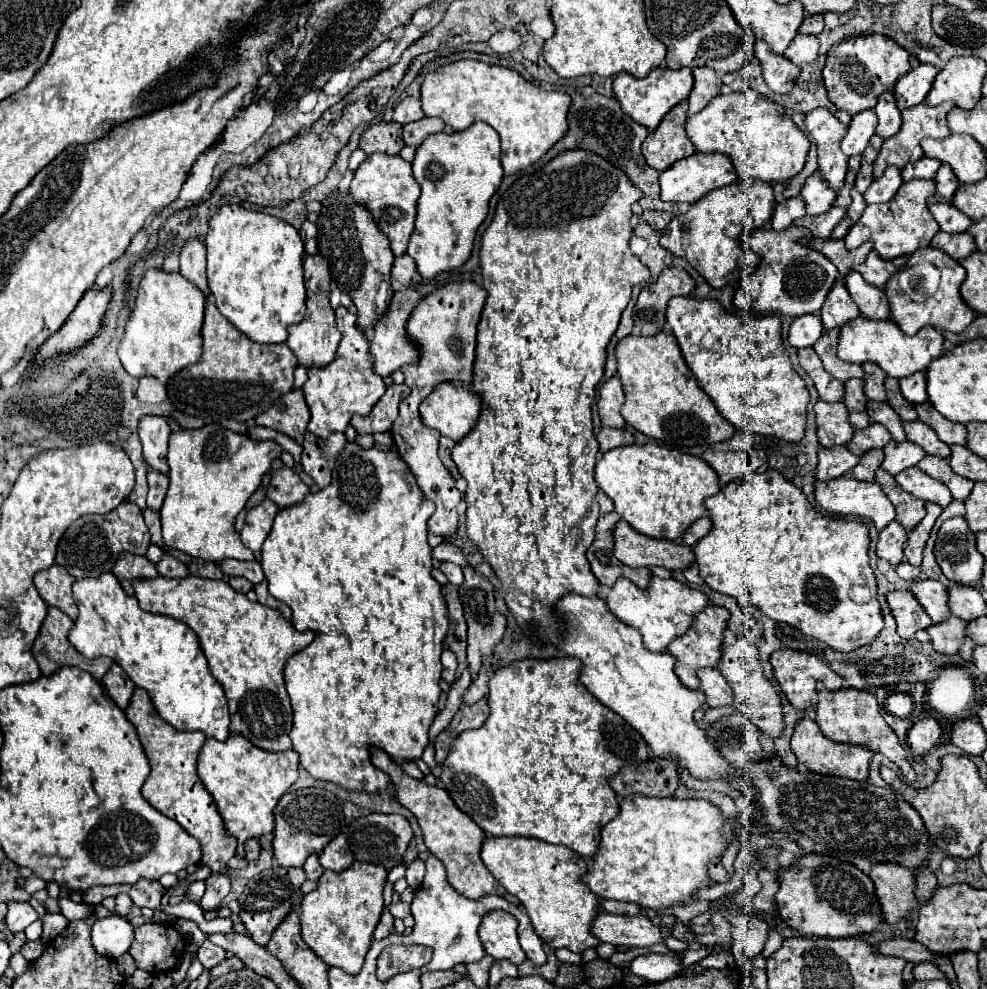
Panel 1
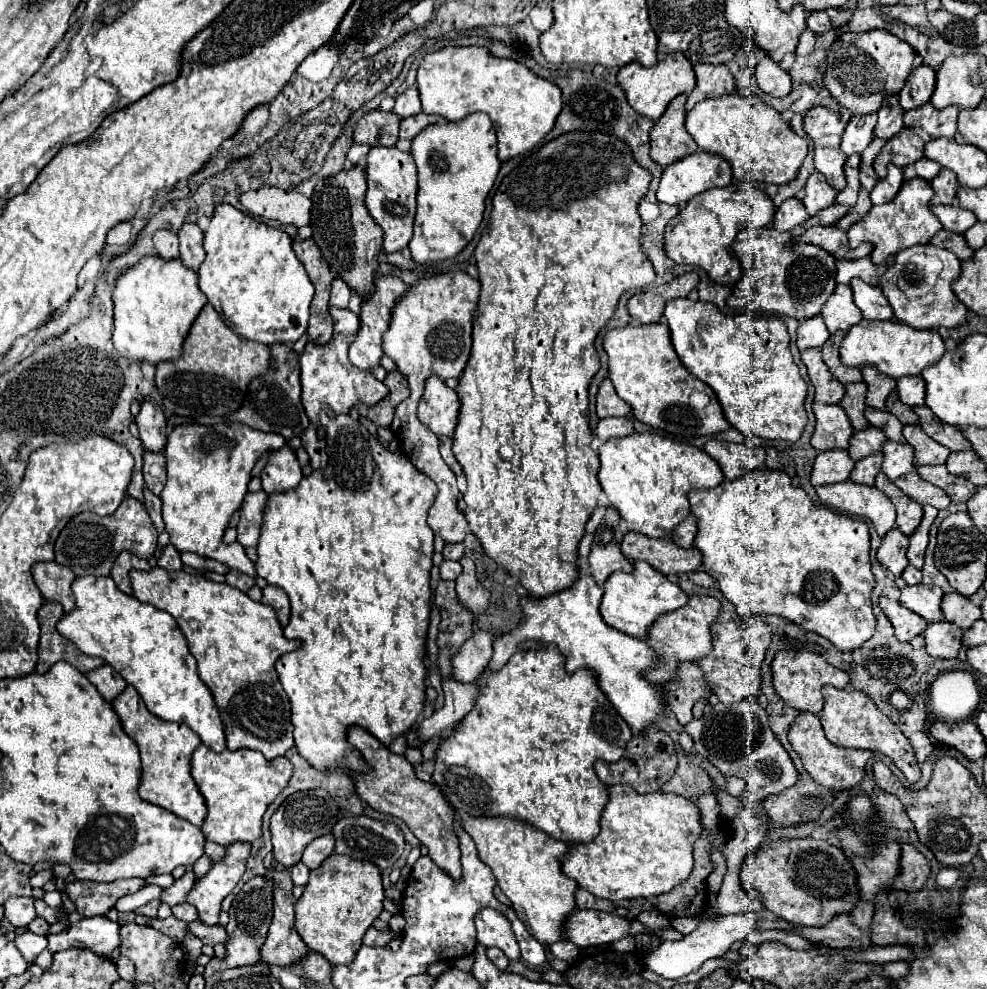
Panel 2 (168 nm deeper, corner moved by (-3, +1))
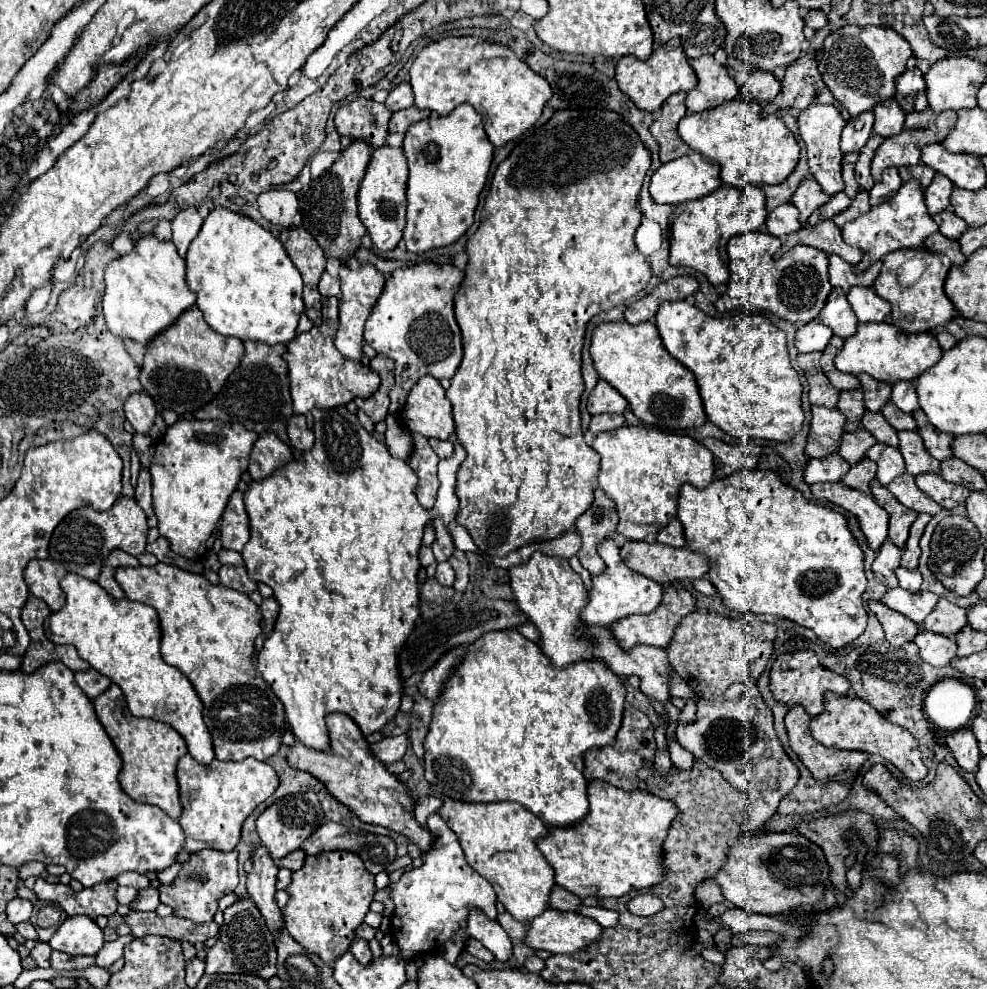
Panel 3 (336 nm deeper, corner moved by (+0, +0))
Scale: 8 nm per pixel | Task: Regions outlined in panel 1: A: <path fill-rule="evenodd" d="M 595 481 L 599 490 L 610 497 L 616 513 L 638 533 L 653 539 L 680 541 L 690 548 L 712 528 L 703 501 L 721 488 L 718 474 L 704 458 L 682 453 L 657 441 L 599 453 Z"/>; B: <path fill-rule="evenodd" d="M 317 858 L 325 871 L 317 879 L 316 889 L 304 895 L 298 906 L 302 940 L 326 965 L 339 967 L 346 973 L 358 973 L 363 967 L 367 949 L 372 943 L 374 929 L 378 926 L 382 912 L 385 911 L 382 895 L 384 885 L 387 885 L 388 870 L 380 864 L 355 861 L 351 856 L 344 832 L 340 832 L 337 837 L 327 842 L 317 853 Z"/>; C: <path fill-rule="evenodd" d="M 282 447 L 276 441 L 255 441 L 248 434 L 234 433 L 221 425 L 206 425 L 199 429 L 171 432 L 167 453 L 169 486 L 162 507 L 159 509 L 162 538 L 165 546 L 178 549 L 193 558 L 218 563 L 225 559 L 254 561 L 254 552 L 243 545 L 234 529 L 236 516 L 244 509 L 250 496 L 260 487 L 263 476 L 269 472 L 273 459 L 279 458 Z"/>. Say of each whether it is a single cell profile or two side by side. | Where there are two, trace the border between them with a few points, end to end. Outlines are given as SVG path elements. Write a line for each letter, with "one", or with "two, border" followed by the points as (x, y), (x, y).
A: two, border (706, 515), (704, 514), (696, 518), (682, 532), (680, 540)
B: two, border (354, 861), (346, 868), (338, 871), (325, 870)
C: one

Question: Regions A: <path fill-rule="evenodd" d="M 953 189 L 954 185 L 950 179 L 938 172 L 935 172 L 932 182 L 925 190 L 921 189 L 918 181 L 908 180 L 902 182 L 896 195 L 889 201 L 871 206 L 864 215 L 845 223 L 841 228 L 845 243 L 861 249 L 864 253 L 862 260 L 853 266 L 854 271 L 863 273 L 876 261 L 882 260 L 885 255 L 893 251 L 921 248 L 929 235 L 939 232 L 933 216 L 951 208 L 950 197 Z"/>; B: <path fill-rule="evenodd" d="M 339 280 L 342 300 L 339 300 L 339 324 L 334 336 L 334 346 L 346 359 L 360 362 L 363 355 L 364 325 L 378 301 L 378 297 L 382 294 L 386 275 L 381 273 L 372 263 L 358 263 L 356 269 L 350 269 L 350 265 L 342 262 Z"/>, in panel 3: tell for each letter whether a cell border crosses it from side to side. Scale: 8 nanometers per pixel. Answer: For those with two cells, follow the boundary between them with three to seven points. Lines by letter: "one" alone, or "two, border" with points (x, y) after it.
A: two, border (924, 190), (924, 204), (927, 212), (932, 216)
B: one

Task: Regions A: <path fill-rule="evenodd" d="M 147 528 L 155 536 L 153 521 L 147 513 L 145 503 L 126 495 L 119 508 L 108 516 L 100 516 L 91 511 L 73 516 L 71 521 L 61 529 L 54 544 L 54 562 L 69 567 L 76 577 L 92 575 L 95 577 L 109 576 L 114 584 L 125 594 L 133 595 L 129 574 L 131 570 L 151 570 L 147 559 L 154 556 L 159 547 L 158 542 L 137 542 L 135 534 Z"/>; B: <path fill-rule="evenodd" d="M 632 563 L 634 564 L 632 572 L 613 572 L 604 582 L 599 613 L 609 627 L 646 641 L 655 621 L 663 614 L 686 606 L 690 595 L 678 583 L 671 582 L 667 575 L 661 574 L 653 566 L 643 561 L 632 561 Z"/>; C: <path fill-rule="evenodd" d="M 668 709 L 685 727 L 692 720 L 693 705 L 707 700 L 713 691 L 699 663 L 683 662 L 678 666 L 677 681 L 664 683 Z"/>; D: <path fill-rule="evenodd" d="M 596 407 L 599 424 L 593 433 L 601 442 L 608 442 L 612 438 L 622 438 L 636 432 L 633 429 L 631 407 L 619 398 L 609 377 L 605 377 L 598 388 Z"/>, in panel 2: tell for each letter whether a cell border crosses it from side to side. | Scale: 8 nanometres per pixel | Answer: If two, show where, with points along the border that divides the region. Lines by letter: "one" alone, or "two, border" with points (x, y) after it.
A: two, border (146, 559), (138, 557), (130, 551), (123, 550), (112, 563), (110, 574)
B: one
C: one
D: two, border (630, 417), (610, 416), (599, 419)

